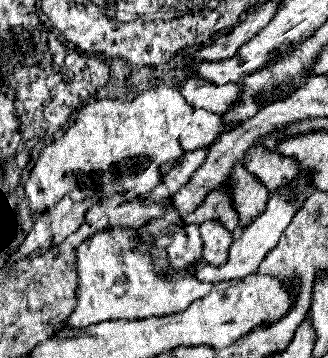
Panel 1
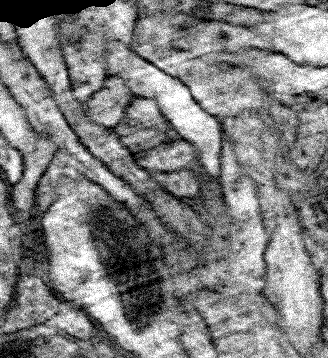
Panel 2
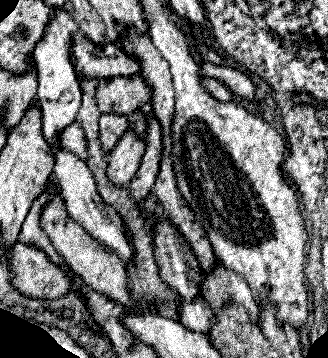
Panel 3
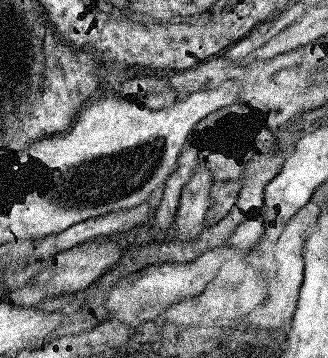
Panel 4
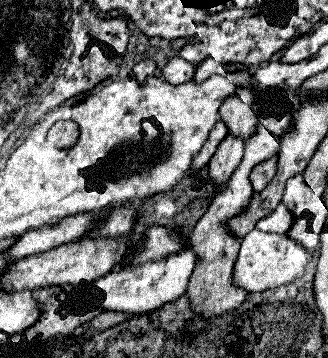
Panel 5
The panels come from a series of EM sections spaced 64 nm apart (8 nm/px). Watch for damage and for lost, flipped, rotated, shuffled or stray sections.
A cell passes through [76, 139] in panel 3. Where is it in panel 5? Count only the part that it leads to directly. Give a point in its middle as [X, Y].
[279, 219]

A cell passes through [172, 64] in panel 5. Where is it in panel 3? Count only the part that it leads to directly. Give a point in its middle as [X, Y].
[215, 89]

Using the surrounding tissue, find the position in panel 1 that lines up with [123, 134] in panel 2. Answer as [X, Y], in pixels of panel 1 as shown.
[235, 177]

